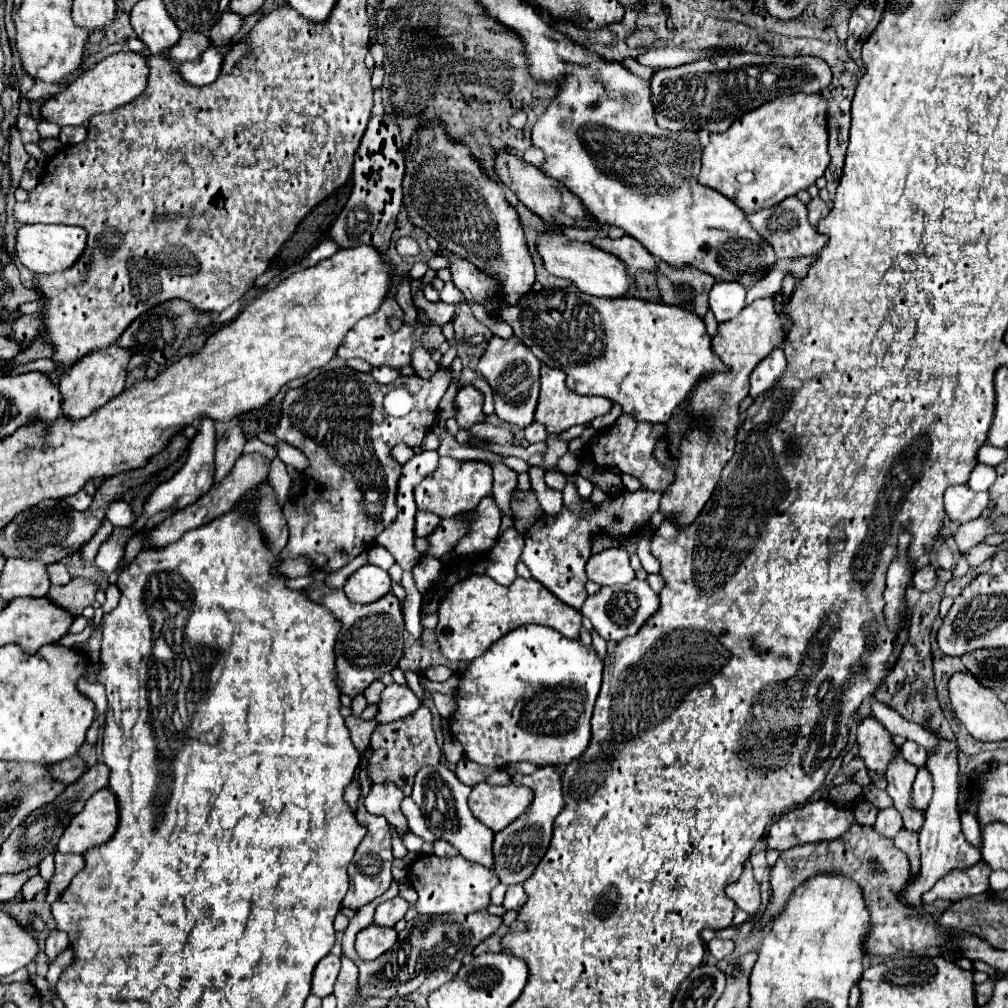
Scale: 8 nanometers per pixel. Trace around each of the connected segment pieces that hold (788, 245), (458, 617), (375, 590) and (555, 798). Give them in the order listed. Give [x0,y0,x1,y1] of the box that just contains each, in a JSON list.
[[747,196,827,258],[435,574,581,662],[343,564,391,602],[493,764,563,886]]

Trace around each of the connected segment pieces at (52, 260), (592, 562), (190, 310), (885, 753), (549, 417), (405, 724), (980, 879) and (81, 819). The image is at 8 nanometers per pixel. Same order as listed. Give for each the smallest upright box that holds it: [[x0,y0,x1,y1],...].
[[15,224,87,274],[585,548,635,586],[117,300,211,366],[857,716,895,776],[535,366,613,434],[369,704,441,796],[923,862,991,904],[57,788,119,854]]

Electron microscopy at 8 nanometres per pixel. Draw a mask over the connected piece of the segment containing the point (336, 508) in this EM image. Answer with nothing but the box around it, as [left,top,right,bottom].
[269,366,451,572]

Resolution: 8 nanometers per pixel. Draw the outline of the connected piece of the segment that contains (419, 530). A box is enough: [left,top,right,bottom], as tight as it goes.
[415,512,441,538]

